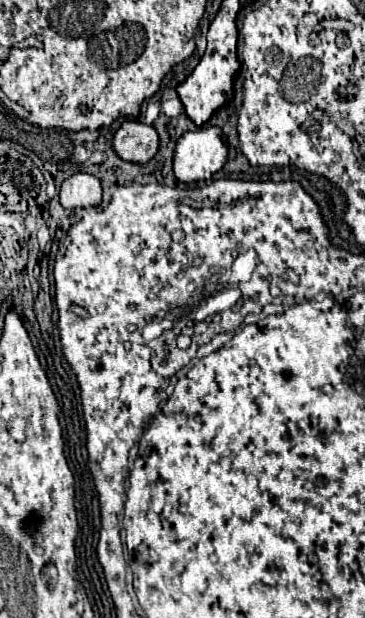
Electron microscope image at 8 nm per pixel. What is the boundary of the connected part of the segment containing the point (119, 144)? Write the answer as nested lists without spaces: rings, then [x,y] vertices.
[[[124,122],[112,140],[112,150],[128,162],[148,162],[158,152],[158,134],[152,126],[140,122]]]

